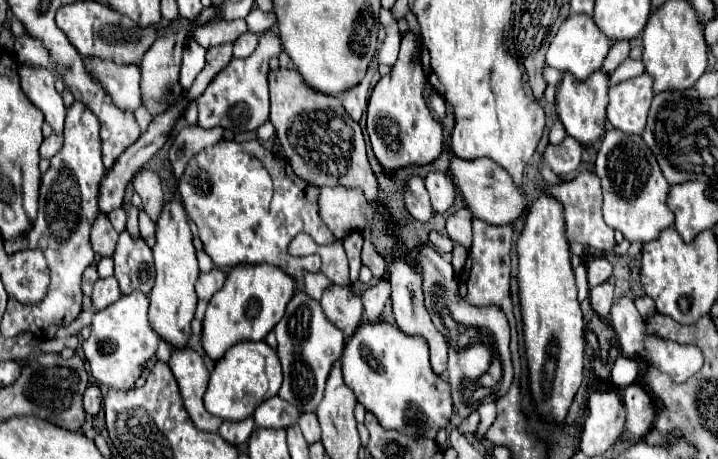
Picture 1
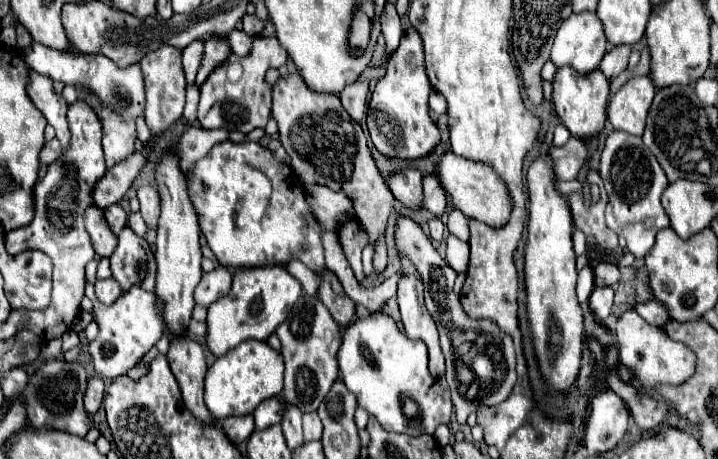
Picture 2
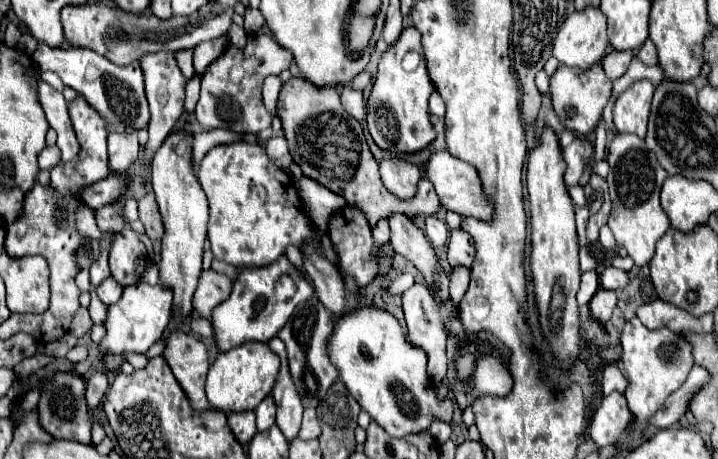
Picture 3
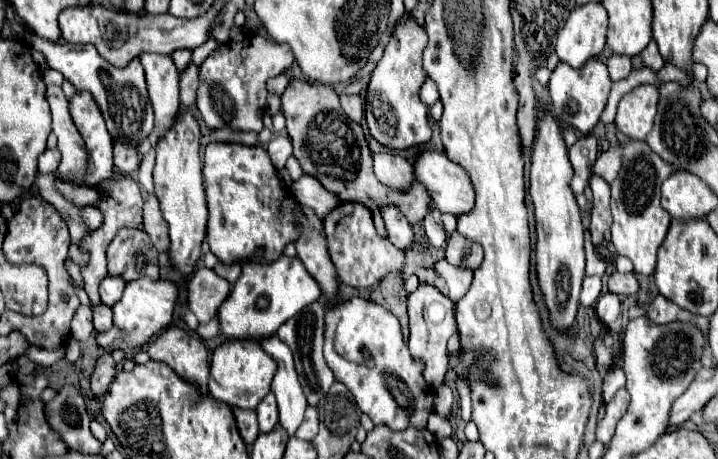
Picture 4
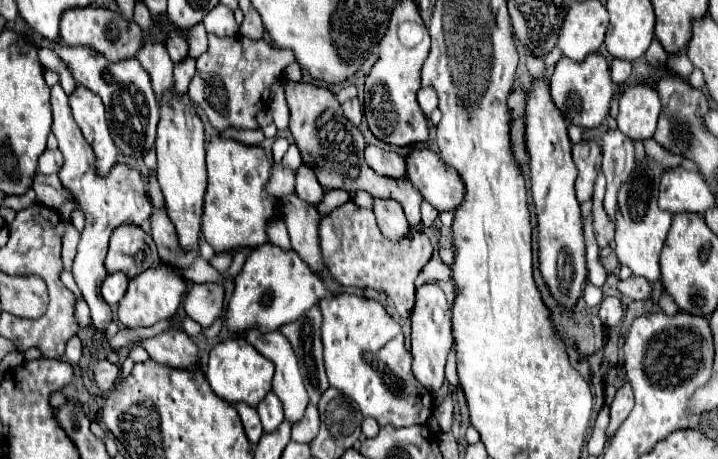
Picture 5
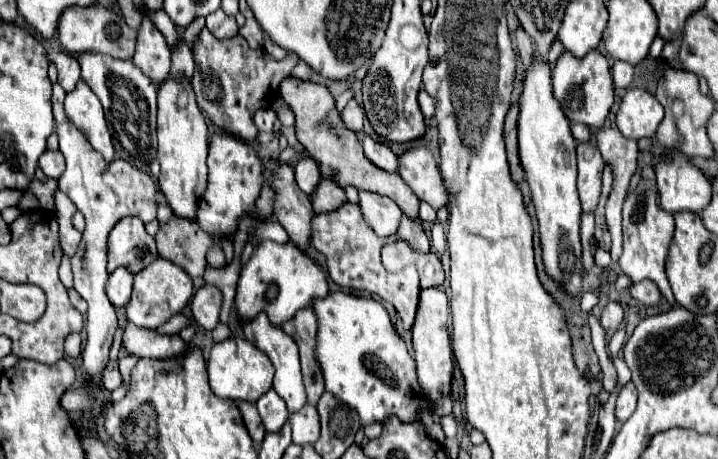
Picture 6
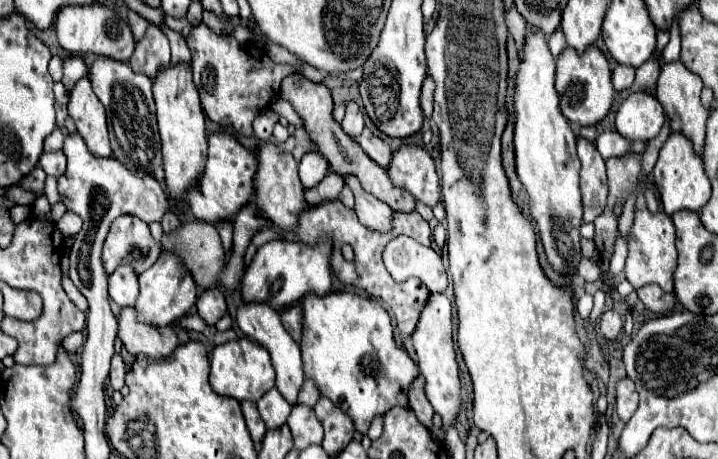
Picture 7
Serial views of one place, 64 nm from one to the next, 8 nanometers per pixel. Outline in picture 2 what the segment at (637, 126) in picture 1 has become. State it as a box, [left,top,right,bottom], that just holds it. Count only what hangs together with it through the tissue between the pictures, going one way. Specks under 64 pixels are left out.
[608,76,656,136]

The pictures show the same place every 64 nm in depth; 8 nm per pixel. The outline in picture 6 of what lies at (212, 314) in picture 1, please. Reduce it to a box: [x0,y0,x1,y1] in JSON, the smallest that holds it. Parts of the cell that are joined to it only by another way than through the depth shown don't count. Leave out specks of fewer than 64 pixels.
[236,240,328,326]

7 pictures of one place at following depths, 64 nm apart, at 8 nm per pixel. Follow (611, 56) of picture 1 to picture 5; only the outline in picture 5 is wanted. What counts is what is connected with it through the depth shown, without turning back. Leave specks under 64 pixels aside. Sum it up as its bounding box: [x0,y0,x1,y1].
[610,58,632,84]

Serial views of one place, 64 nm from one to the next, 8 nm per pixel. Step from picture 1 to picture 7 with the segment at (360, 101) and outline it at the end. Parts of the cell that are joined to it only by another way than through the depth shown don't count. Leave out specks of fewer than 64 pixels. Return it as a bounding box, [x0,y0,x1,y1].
[342,102,364,138]

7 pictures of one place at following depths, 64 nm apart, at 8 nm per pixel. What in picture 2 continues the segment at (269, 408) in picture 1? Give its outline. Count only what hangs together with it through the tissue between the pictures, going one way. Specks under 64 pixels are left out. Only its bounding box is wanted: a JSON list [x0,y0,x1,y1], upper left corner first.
[254,398,284,430]

